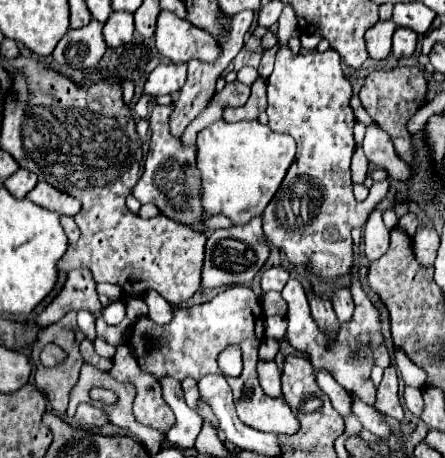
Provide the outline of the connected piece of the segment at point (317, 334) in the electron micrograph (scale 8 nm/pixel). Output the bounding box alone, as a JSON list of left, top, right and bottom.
[281,278,391,406]

